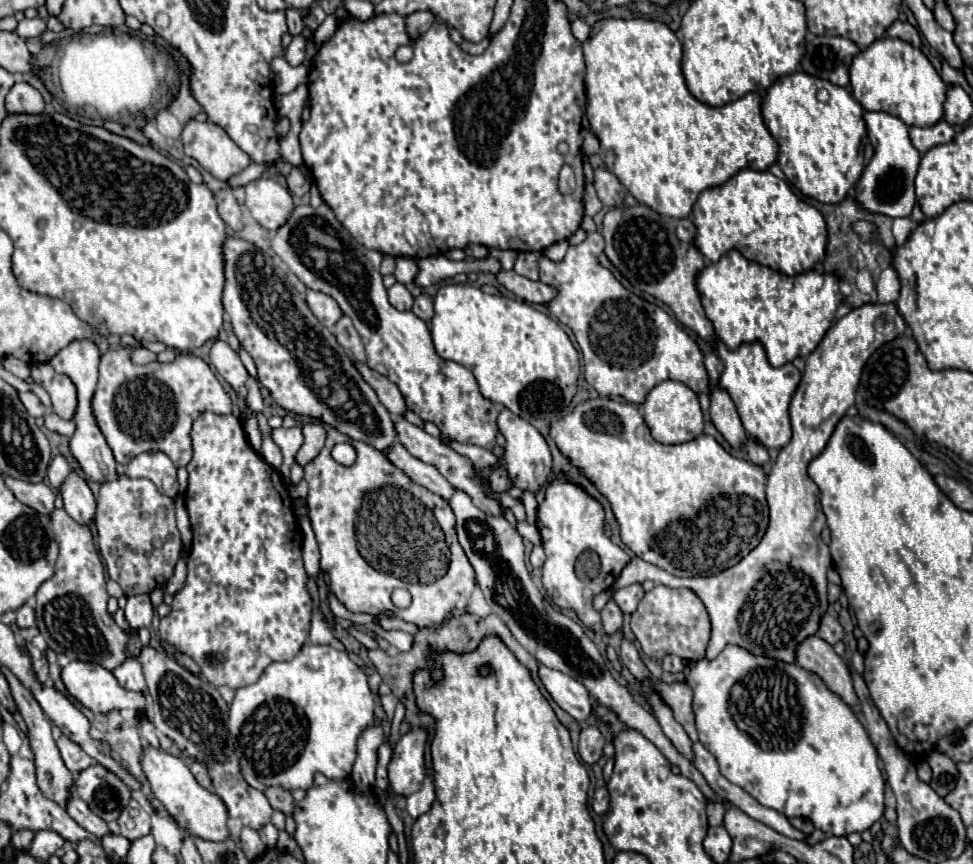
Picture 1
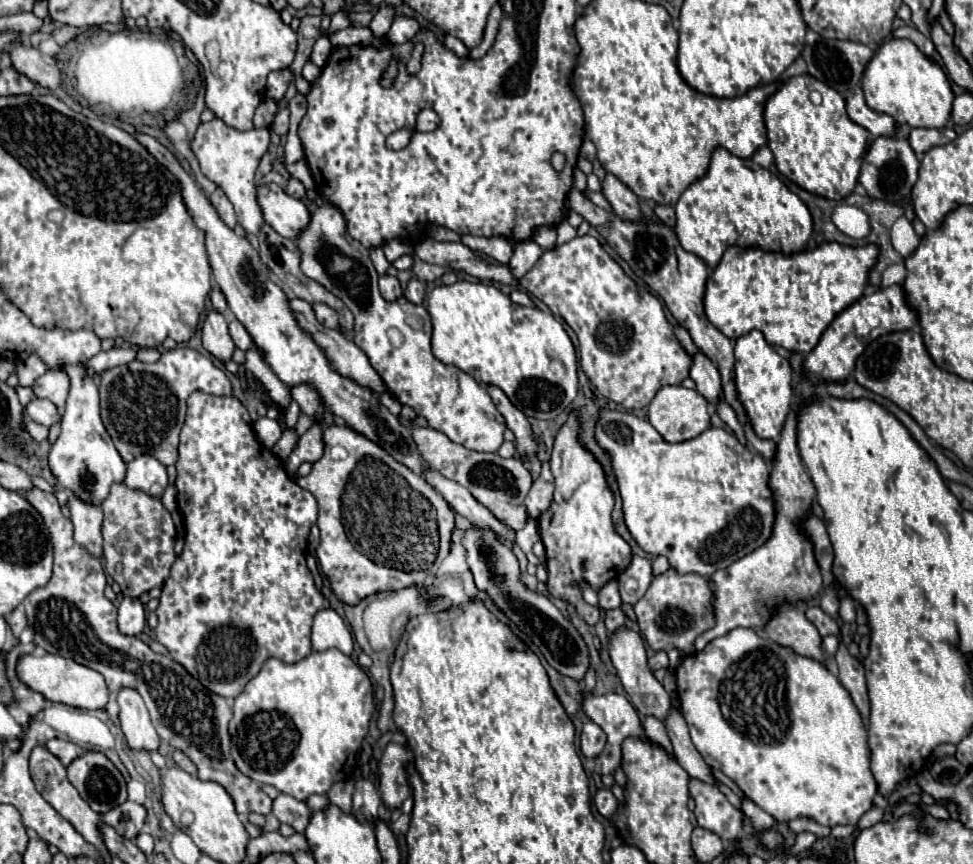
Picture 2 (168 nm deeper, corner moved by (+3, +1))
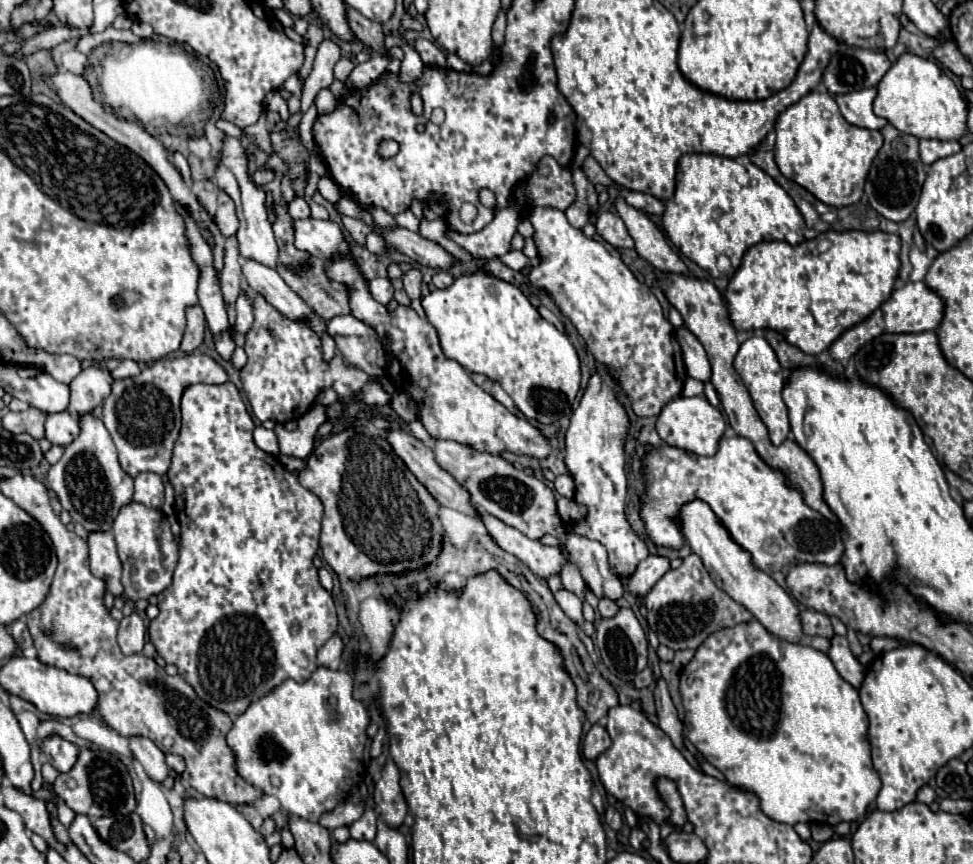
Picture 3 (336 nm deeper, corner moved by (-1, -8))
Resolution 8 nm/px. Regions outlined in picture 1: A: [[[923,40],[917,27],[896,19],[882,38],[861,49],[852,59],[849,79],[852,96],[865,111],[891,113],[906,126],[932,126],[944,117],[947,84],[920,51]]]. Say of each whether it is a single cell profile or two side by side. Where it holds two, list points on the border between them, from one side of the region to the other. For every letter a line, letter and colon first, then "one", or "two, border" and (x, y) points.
A: two, border (885, 34), (907, 41), (918, 48)

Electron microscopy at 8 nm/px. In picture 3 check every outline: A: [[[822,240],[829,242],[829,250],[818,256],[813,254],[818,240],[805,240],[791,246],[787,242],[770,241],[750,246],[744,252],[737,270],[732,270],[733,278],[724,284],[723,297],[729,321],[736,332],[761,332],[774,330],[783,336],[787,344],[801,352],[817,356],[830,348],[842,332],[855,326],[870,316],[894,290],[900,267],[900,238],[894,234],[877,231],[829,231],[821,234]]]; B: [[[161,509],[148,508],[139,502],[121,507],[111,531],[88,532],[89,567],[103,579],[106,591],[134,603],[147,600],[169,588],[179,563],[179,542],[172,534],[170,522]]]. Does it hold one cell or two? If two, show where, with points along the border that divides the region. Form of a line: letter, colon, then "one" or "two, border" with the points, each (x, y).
A: one
B: two, border (111, 531), (121, 565), (119, 581), (123, 595)

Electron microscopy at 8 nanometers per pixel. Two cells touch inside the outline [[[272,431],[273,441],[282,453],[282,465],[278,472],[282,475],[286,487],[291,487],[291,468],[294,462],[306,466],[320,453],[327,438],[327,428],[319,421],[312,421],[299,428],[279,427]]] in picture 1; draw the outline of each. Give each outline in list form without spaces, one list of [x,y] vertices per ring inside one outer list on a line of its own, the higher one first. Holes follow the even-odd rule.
[[[312,421],[302,427],[304,442],[296,455],[295,462],[299,466],[306,466],[320,453],[327,438],[327,428],[319,421]]]
[[[294,426],[292,428],[279,427],[272,431],[273,441],[278,445],[282,453],[282,465],[278,472],[282,475],[286,487],[291,487],[291,468],[294,465],[296,455],[304,442],[304,433],[302,427]]]

